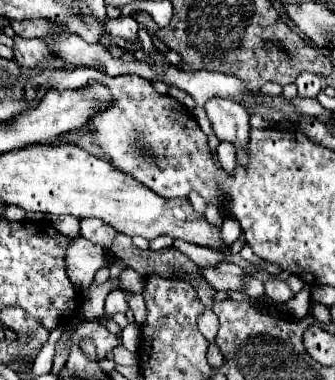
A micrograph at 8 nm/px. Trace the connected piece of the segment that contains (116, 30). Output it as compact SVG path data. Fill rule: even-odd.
M125 17L125 19L107 19L107 25L105 25L105 29L113 35L113 37L123 37L123 39L127 39L127 41L131 41L131 39L135 39L137 37L137 21L133 19L133 17Z

